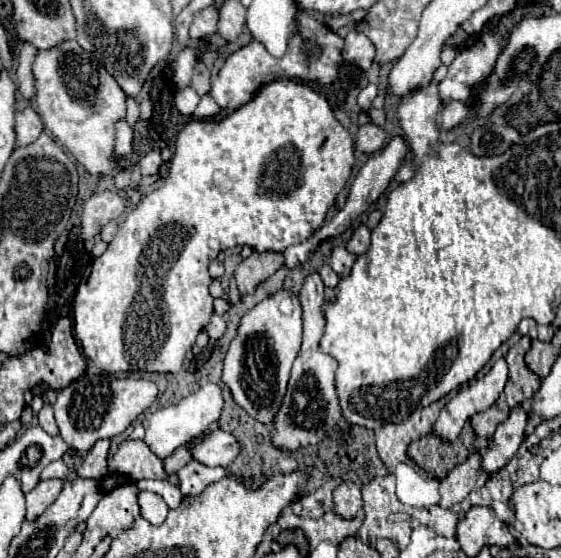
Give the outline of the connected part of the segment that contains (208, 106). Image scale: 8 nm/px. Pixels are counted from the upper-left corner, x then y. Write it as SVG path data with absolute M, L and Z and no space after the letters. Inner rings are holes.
M204 95L204 97L200 99L196 111L194 111L194 117L204 119L204 117L212 117L212 115L216 115L218 111L220 111L220 107L214 103L214 99L212 99L210 95Z

